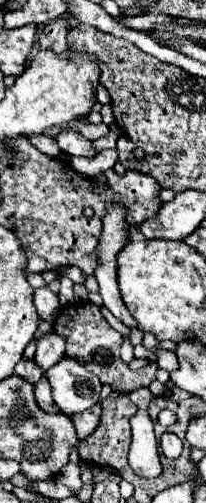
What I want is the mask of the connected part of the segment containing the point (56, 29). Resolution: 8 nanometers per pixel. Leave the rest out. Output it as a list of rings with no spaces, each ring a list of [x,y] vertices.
[[[63,19],[47,23],[43,33],[39,35],[39,47],[51,49],[53,53],[63,53],[67,49],[67,39],[65,39],[67,31],[69,31],[69,23]]]

